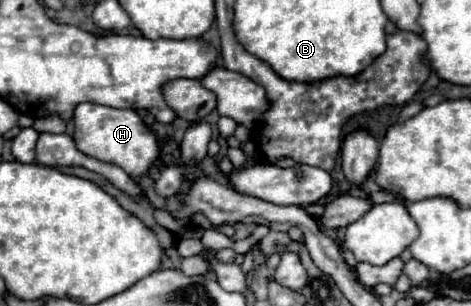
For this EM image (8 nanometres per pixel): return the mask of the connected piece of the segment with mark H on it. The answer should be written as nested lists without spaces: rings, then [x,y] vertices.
[[[79,103],[73,121],[73,139],[79,151],[99,161],[115,163],[133,177],[147,173],[149,167],[159,159],[159,143],[155,139],[155,133],[143,125],[135,109],[113,109],[99,103]]]

